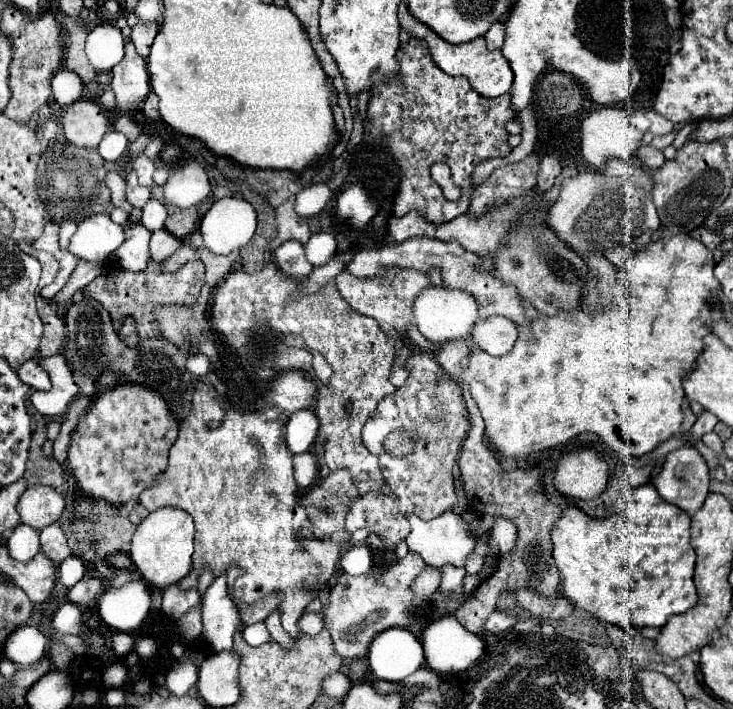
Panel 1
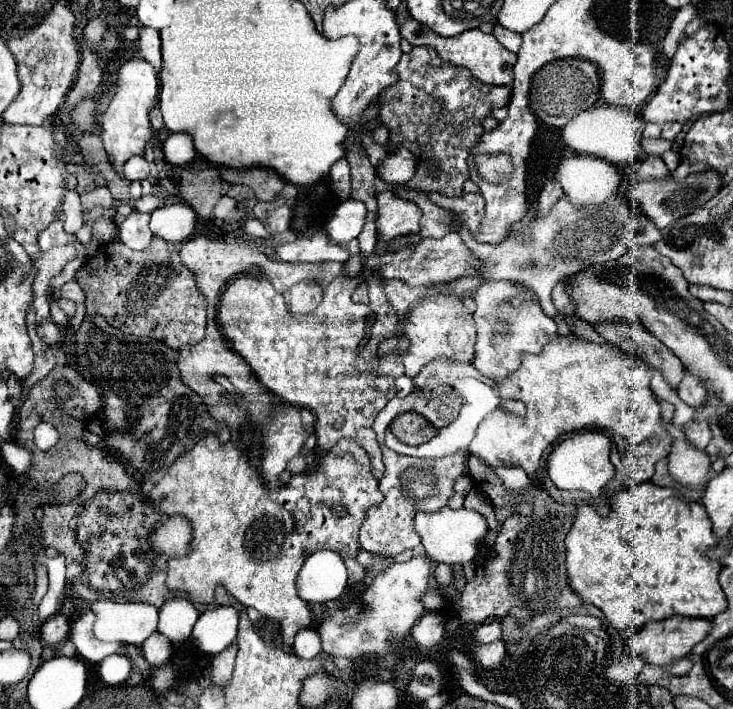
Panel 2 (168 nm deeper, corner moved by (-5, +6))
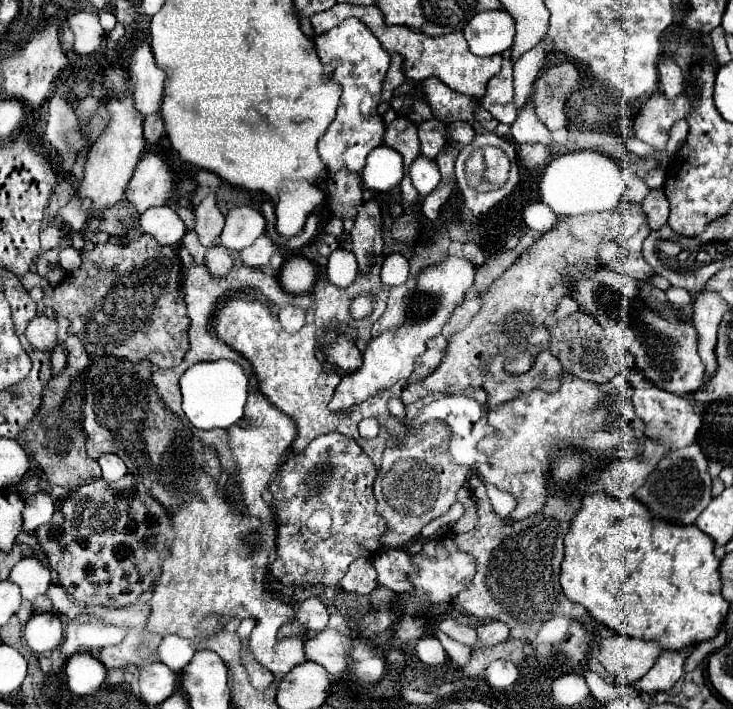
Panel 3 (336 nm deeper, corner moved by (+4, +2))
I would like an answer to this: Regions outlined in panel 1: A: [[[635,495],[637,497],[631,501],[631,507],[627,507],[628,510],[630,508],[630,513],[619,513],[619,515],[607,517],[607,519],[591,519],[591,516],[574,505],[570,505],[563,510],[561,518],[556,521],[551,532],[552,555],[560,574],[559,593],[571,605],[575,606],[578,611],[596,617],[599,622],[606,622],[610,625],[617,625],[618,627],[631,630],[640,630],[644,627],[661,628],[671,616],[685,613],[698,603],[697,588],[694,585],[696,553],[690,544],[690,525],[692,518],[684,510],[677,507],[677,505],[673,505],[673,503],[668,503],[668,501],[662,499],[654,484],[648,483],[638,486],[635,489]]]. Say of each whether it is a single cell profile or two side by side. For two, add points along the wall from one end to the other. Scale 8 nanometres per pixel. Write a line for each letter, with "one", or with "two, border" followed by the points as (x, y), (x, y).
A: one

